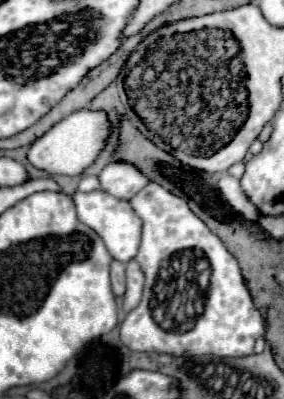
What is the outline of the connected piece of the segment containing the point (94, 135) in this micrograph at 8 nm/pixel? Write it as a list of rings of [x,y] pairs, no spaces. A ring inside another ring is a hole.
[[[81,108],[61,122],[57,122],[49,132],[45,132],[41,138],[37,138],[31,148],[27,150],[27,160],[31,166],[45,170],[51,176],[79,176],[85,168],[89,168],[101,150],[107,144],[107,138],[111,136],[111,122],[109,114],[103,110],[89,110]]]

